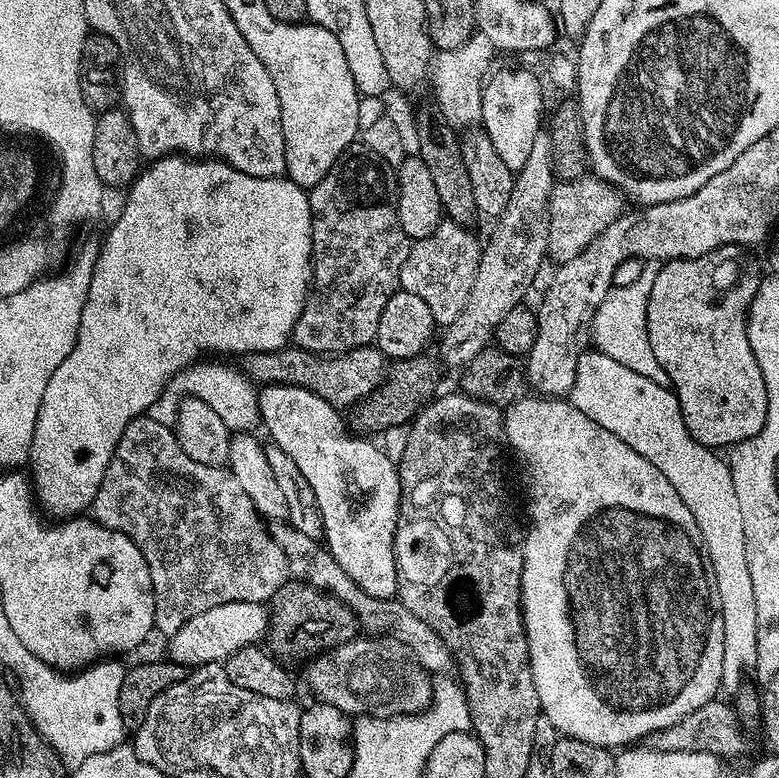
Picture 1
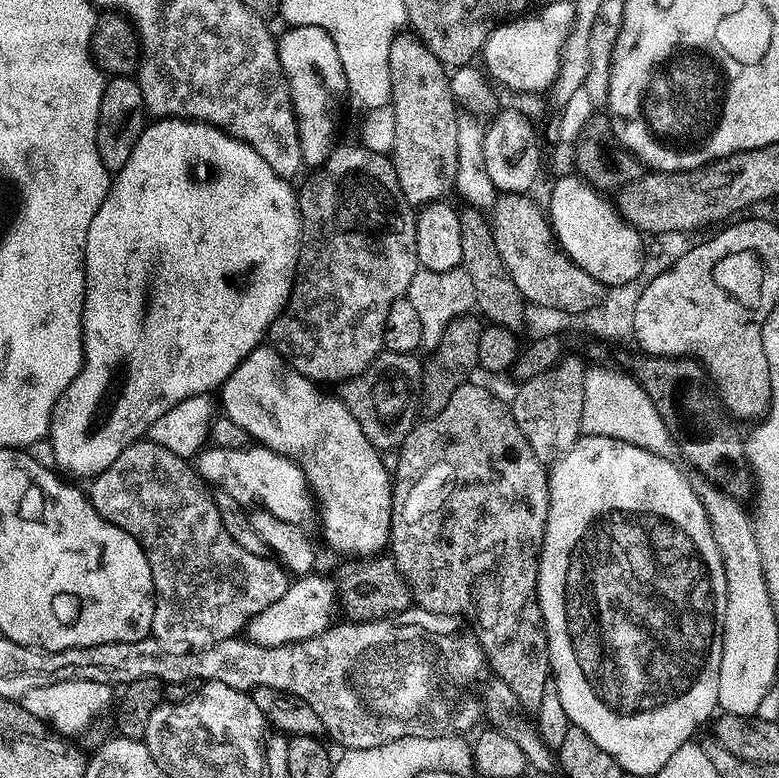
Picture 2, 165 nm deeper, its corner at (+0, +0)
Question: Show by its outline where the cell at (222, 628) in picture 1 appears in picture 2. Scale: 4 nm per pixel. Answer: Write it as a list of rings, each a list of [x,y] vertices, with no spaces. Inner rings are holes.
[[[309,574],[307,576],[302,576],[296,579],[293,579],[289,583],[286,594],[282,594],[282,598],[278,598],[278,602],[273,602],[270,606],[266,606],[266,610],[262,610],[259,614],[256,615],[251,621],[249,621],[246,627],[246,636],[247,639],[253,640],[258,646],[266,646],[267,648],[273,648],[274,646],[282,646],[283,644],[293,644],[299,640],[305,640],[306,638],[314,638],[320,632],[325,632],[326,629],[333,623],[334,617],[332,617],[332,608],[334,612],[334,605],[337,603],[336,598],[336,589],[334,587],[333,581],[331,579],[323,580],[322,577],[316,576],[317,574]]]

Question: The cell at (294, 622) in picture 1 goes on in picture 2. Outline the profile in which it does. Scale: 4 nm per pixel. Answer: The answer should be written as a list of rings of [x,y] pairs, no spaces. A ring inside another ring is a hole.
[[[377,554],[367,558],[348,558],[336,568],[334,575],[334,587],[338,608],[345,612],[347,619],[352,622],[365,624],[371,620],[385,620],[388,616],[395,616],[398,612],[404,612],[413,603],[412,592],[408,588],[404,575],[398,570],[398,566],[392,561],[391,555]]]

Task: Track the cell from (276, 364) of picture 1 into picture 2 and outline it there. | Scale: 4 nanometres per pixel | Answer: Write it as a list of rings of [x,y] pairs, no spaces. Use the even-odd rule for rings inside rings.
[[[381,351],[362,374],[339,385],[338,399],[354,414],[354,422],[362,426],[362,434],[370,438],[377,450],[399,449],[406,434],[410,434],[413,424],[417,423],[416,403],[422,400],[422,364],[416,358],[411,352]]]

